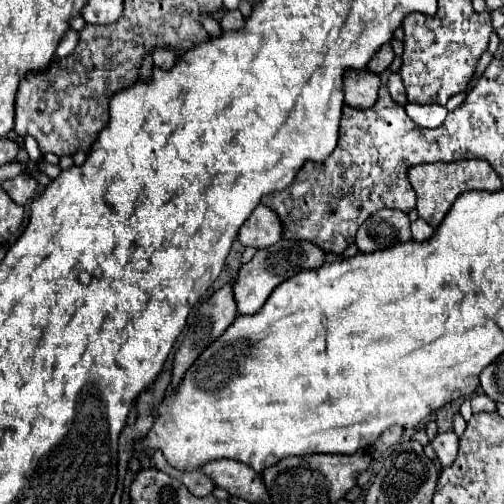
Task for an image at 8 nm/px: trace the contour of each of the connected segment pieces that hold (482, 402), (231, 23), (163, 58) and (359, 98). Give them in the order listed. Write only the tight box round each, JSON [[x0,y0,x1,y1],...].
[[470,395,496,413],[219,10,244,31],[152,47,176,70],[344,69,380,109]]

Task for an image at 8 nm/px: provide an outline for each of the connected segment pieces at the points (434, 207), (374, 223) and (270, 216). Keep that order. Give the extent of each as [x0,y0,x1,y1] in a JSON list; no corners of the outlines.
[[408,159,502,229],[356,209,410,253],[238,205,282,249]]

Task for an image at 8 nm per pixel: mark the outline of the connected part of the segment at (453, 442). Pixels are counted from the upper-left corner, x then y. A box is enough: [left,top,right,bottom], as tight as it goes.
[432,431,458,467]

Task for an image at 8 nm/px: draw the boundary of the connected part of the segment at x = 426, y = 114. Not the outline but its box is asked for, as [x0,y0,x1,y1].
[406,103,448,127]

